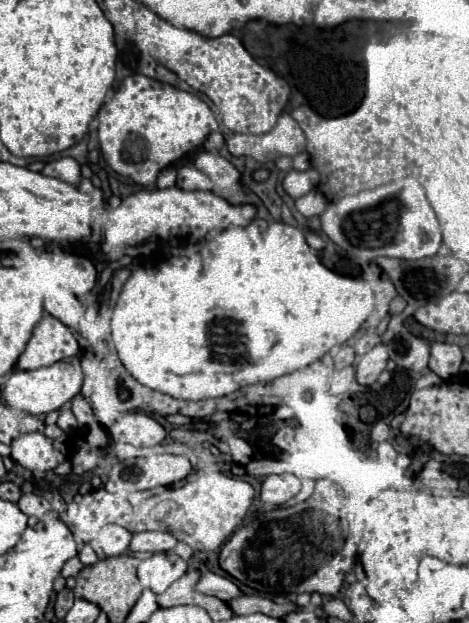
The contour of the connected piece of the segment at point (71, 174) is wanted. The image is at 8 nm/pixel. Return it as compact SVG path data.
M60 158L56 162L50 162L50 164L44 166L42 174L58 178L58 180L64 180L64 182L68 182L72 186L78 186L78 182L82 180L80 164L74 158Z

